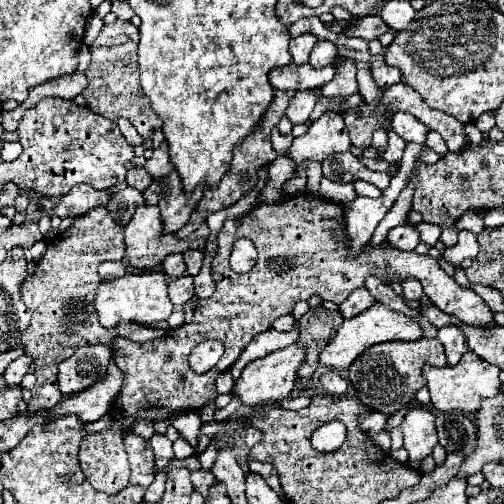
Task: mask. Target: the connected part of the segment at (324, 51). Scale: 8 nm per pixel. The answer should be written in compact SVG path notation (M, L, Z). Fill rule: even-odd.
M319 39L311 51L309 63L313 67L325 67L325 65L331 65L335 61L335 57L337 57L337 47L331 41Z

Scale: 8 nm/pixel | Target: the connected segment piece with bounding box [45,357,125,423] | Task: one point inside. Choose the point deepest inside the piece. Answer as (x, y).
(91, 405)

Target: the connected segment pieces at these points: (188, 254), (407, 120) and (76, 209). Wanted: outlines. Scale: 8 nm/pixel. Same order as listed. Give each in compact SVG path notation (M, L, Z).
M197 249L197 251L185 251L183 253L183 257L185 257L185 265L187 265L187 273L191 275L191 277L195 277L197 273L199 273L199 269L201 269L201 263L203 263L203 255L201 255L201 251Z
M395 113L393 121L391 121L393 131L403 139L403 141L413 141L419 145L425 145L425 135L427 135L427 127L419 121L413 119L413 115L405 115L405 113Z
M81 183L81 185L73 187L73 191L69 191L69 195L65 195L59 201L59 205L55 207L55 215L61 219L81 217L99 205L107 205L107 201L109 201L107 191L97 191L97 189Z

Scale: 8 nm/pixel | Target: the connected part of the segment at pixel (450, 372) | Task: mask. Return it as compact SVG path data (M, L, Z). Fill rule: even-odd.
M467 351L461 361L455 367L433 367L425 365L423 375L427 379L427 387L431 393L431 403L437 411L453 411L461 409L465 413L475 413L481 407L481 401L487 397L499 395L501 379L499 379L499 369L485 363L471 351Z

